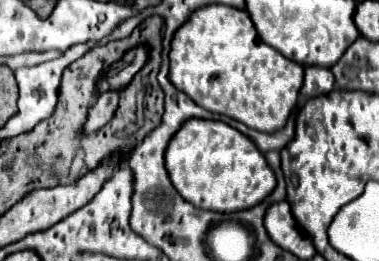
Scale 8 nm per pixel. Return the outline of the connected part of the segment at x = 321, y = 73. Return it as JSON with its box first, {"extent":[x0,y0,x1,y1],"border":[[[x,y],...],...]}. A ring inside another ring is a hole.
{"extent":[302,66,334,98],"border":[[[306,66],[306,78],[304,78],[304,86],[302,86],[302,96],[306,98],[314,98],[320,94],[326,94],[334,88],[334,74],[330,72],[330,68],[324,66]]]}

